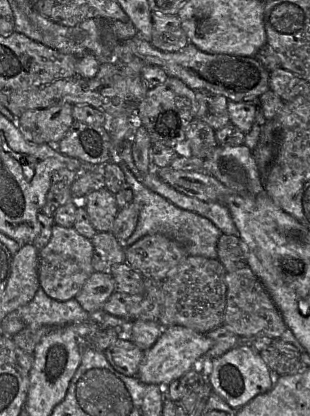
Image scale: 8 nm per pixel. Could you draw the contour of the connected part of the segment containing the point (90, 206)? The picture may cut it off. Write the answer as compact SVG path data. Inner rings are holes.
M106 187L87 193L84 208L97 232L111 232L119 208L115 196Z

